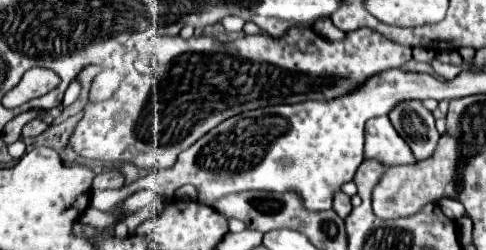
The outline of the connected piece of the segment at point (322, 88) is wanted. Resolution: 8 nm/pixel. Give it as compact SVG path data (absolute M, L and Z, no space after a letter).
M290 29L288 33L284 33L284 37L278 37L278 39L272 39L268 35L244 35L242 39L236 39L236 41L230 41L230 43L222 43L214 37L190 37L190 39L182 39L182 37L148 37L144 39L144 33L140 37L136 37L136 43L134 47L126 49L124 53L114 53L118 55L118 63L120 63L120 69L122 69L122 83L120 87L116 89L116 93L102 101L102 103L88 103L84 107L84 117L82 121L78 123L72 139L70 139L70 145L74 147L74 151L86 159L100 159L100 161L124 161L124 163L134 163L136 167L142 167L142 169L170 169L172 163L176 163L176 157L180 155L180 151L188 149L190 145L194 145L200 137L204 137L210 129L214 129L216 125L220 125L222 121L226 121L228 117L234 117L234 115L240 115L244 111L250 111L250 109L258 109L258 107L268 107L268 105L274 105L274 103L300 103L300 101L306 101L306 99L334 99L334 97L340 97L340 95L346 95L350 91L354 91L356 87L360 87L370 75L374 73L380 73L384 69L392 69L392 67L402 67L404 63L408 63L412 59L412 49L410 47L404 47L404 45L398 45L394 41L388 41L384 35L376 33L374 29L356 29L356 31L348 31L344 35L342 41L328 41L324 37L320 37L318 33L314 33L314 29Z

